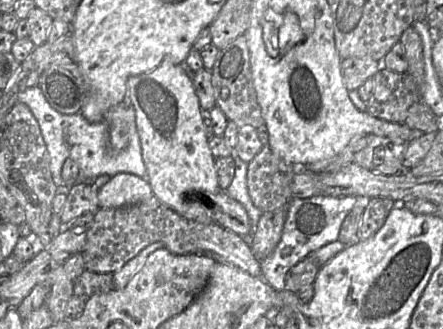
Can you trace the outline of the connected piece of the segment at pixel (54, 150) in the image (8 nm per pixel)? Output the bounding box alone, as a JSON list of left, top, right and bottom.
[18,86,146,194]

